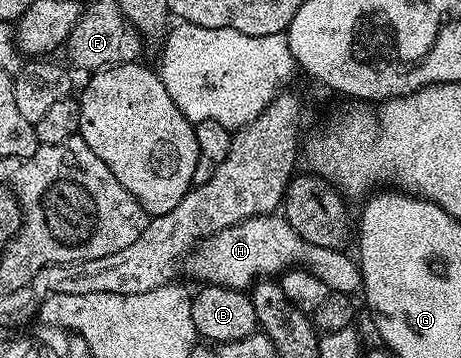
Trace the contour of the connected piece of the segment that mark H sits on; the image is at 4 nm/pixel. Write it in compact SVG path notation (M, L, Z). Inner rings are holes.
M278 213L256 216L240 224L234 224L231 228L217 232L215 236L206 237L199 242L196 250L187 257L186 268L200 283L220 286L228 286L229 289L247 290L256 281L270 279L279 276L290 268L302 268L309 270L318 279L329 287L331 292L355 296L362 290L362 271L357 260L350 254L345 254L342 249L319 247L308 242L292 227L290 223Z

